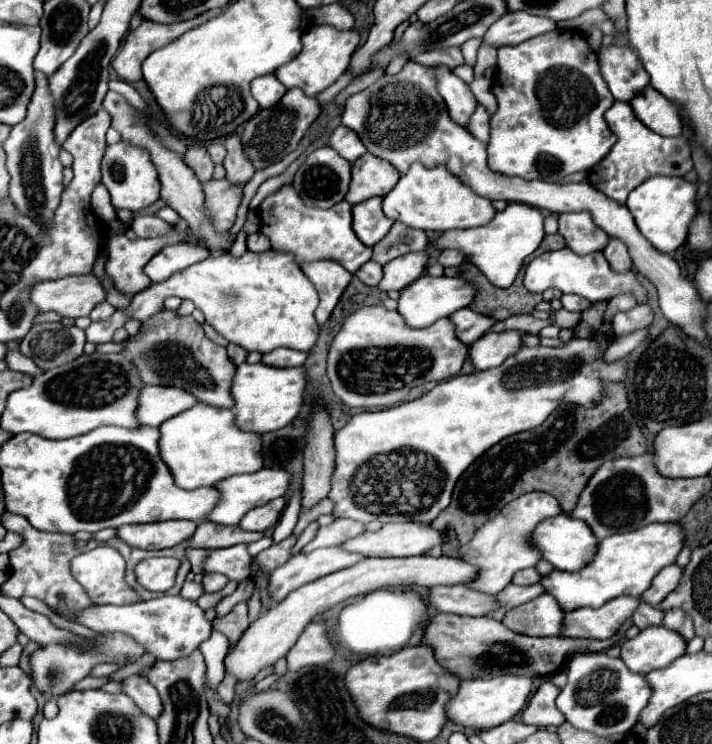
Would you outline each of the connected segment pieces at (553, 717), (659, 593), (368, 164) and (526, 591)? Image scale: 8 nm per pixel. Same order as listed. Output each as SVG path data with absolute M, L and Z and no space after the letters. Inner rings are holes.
M543 683L535 695L531 697L529 705L523 711L523 721L527 725L535 727L559 727L565 723L565 715L555 707L555 699L559 695L559 689L553 683Z
M669 565L669 567L661 569L657 573L657 577L653 579L651 587L643 593L645 603L649 603L653 607L659 607L659 603L667 597L667 593L671 593L679 585L681 575L683 575L683 569L679 565Z
M365 153L353 165L353 179L345 201L357 205L369 197L385 197L397 181L399 173L395 171L395 167L391 167L391 163L385 163L383 159Z
M511 583L509 587L505 587L505 589L497 595L497 601L501 603L501 607L499 607L499 611L495 611L491 617L501 621L503 615L505 615L511 607L523 605L523 603L527 603L527 601L543 595L543 593L545 593L545 587L543 587L541 583L527 585L527 587L519 587L519 585L513 585L513 583Z

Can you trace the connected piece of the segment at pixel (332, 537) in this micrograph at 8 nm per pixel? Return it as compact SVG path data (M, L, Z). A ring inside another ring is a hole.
M333 519L333 523L319 529L317 537L303 547L303 551L315 551L319 547L335 547L365 533L365 523L355 523L353 519Z

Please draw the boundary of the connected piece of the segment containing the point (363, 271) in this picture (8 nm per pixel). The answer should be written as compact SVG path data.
M367 261L355 275L357 275L365 285L375 287L375 285L383 279L383 267L381 267L379 263L375 263L375 261Z

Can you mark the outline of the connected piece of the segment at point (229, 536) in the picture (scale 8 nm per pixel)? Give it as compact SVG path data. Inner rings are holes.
M205 521L197 527L189 545L201 547L201 549L221 549L221 547L237 545L239 539L249 539L247 543L253 543L253 541L259 541L261 537L263 533L251 533L251 531L243 531L241 527L227 527L213 521Z

